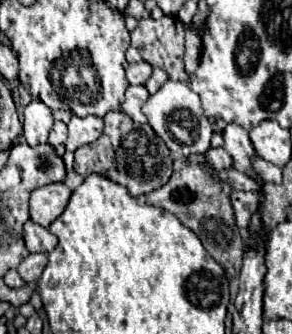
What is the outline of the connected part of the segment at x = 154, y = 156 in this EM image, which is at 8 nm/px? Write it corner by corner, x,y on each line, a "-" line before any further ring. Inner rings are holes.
109,111
103,117
103,121
105,127
101,137
75,151
75,171
83,177
89,173
101,173
111,181
125,185
133,197
163,187
171,177
173,161
169,157
167,145
155,135
155,131
149,125
133,123
133,119
123,111
-
133,155
141,155
141,157
135,159

